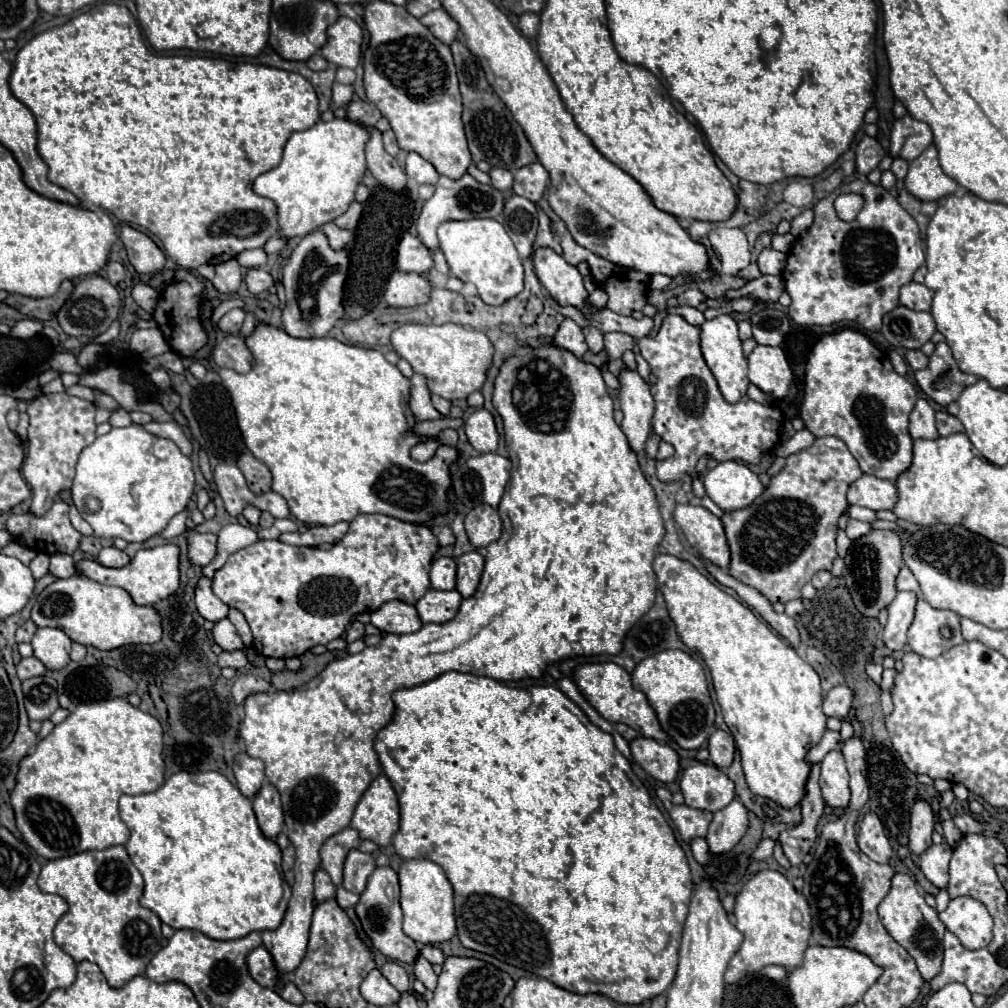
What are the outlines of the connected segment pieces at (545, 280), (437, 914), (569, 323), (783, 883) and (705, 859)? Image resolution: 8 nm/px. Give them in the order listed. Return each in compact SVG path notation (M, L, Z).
M538 249L534 253L534 265L540 283L558 305L572 305L578 311L588 309L588 291L582 275L562 255L556 255L552 249Z
M410 859L402 861L398 877L402 891L400 905L404 911L404 933L420 945L436 945L442 941L450 941L456 935L456 919L452 885L446 873L428 859Z
M564 319L562 325L558 327L558 333L554 335L554 343L558 349L570 351L574 353L578 359L584 357L584 353L588 351L586 343L584 343L584 335L582 329L572 321L572 319Z
M758 871L736 895L734 915L738 919L736 929L744 935L744 941L726 971L728 983L736 983L740 975L748 971L760 971L766 965L782 965L788 971L800 967L812 935L810 907L806 897L798 893L780 871Z
M696 838L690 843L690 849L696 861L701 865L708 864L713 859L720 856L713 856L709 852L709 847L704 838Z

